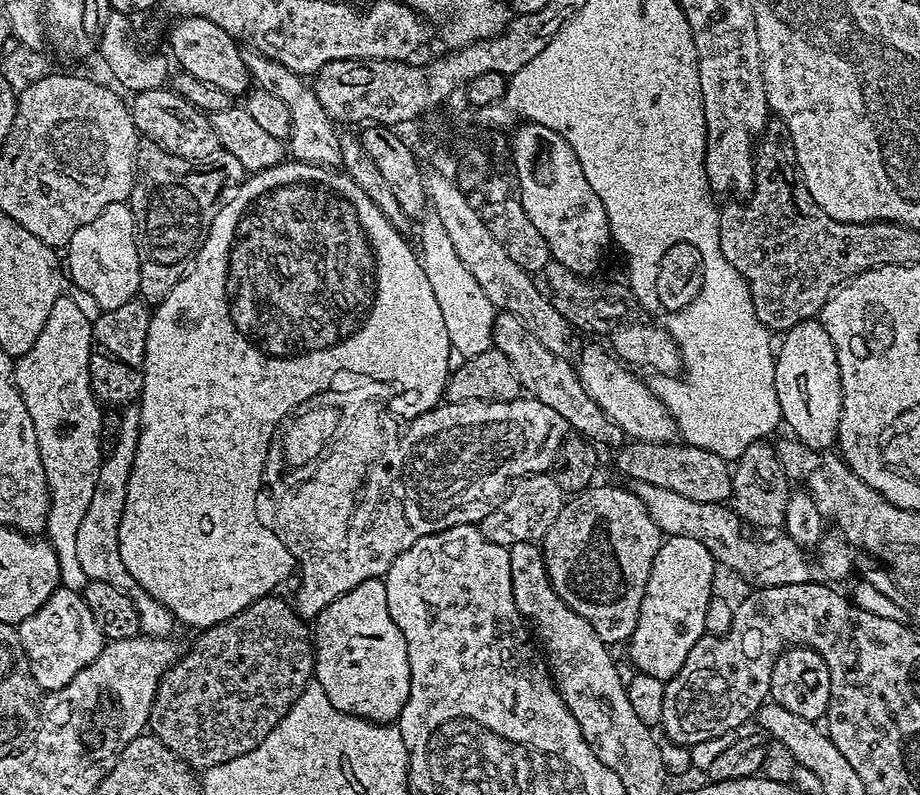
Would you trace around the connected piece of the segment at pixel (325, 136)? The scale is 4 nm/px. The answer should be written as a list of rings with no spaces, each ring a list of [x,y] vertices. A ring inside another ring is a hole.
[[[252,50],[244,56],[244,62],[248,67],[248,75],[259,87],[276,95],[289,108],[292,128],[290,135],[290,156],[293,161],[306,164],[318,164],[321,166],[336,166],[340,161],[340,136],[335,132],[334,122],[322,110],[311,87],[301,73],[292,72],[286,66],[274,62],[270,58],[260,55],[259,52]],[[250,53],[250,54],[249,54]],[[257,80],[257,81],[256,81]]]

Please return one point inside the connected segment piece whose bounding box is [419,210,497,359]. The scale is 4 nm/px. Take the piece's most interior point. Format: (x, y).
(468, 314)

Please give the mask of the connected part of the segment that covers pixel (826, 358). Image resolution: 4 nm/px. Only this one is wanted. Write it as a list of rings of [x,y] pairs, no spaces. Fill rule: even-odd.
[[[819,319],[803,320],[783,333],[778,351],[774,356],[776,365],[776,393],[780,403],[780,415],[785,425],[792,427],[792,432],[799,443],[813,450],[828,450],[837,443],[838,422],[842,410],[842,386],[840,385],[840,367]]]

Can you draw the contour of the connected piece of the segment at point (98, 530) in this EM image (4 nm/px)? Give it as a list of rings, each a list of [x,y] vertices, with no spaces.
[[[128,406],[123,409],[124,417],[120,420],[120,433],[116,436],[116,445],[112,453],[103,457],[100,470],[96,473],[96,485],[94,486],[94,498],[90,498],[90,506],[86,510],[86,518],[82,518],[82,526],[78,526],[78,562],[89,580],[109,583],[118,590],[126,593],[133,600],[140,619],[140,631],[149,638],[168,638],[173,634],[172,624],[174,617],[169,608],[154,599],[143,586],[132,577],[130,570],[126,570],[126,562],[122,562],[122,554],[118,546],[118,526],[122,522],[122,510],[126,506],[126,490],[130,482],[130,470],[134,466],[134,454],[140,437],[140,409],[136,406]]]

